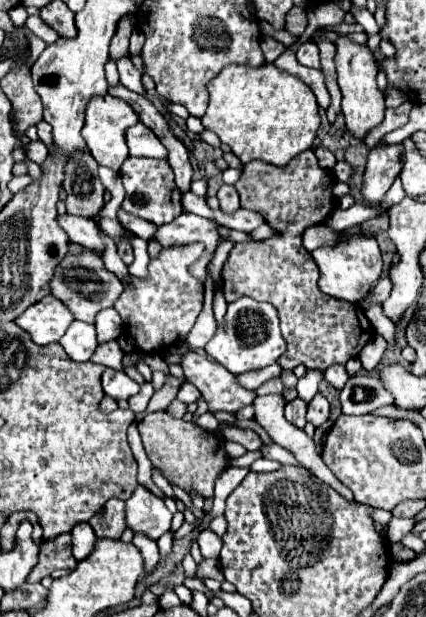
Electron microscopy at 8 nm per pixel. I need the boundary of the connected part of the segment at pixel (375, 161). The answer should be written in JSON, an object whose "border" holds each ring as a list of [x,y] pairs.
{"border":[[[402,145],[392,147],[376,147],[368,155],[368,165],[362,177],[362,197],[366,205],[380,205],[396,175],[400,173],[400,157],[404,149]]]}

